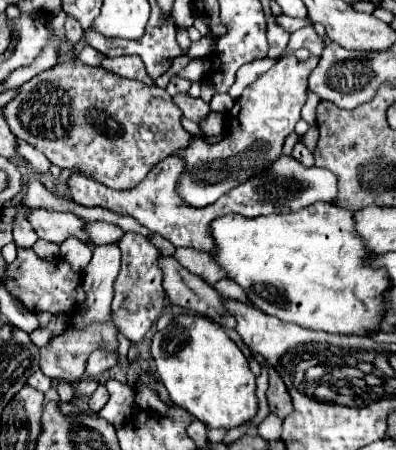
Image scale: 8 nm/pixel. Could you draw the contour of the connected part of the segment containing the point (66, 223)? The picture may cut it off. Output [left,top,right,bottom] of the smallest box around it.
[27,207,87,245]

